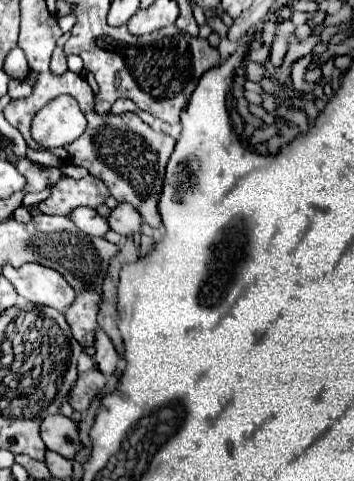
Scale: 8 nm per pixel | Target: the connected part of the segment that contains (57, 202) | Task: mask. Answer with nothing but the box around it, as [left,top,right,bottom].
[38,174,110,216]

